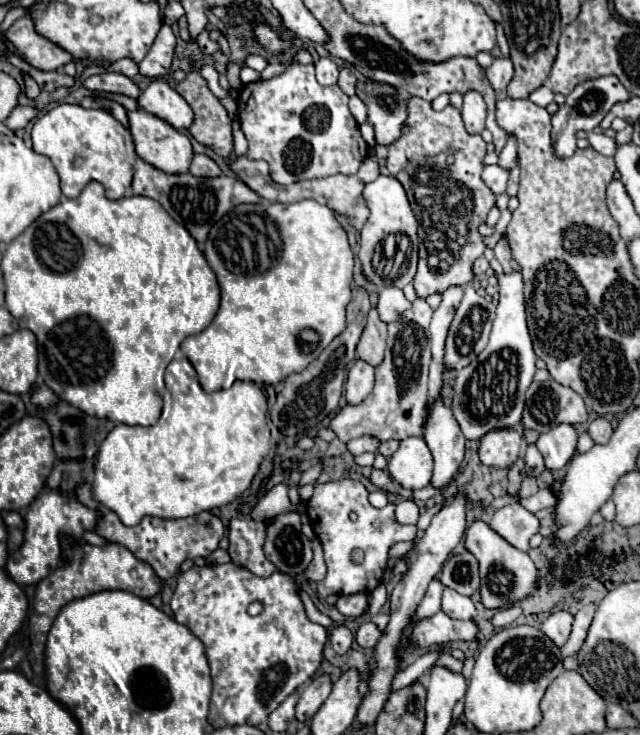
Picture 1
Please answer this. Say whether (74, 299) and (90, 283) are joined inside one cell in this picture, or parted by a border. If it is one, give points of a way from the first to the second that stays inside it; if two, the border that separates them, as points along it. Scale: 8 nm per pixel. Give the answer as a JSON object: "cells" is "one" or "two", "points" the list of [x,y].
{"cells":"one","points":[[76,285]]}

